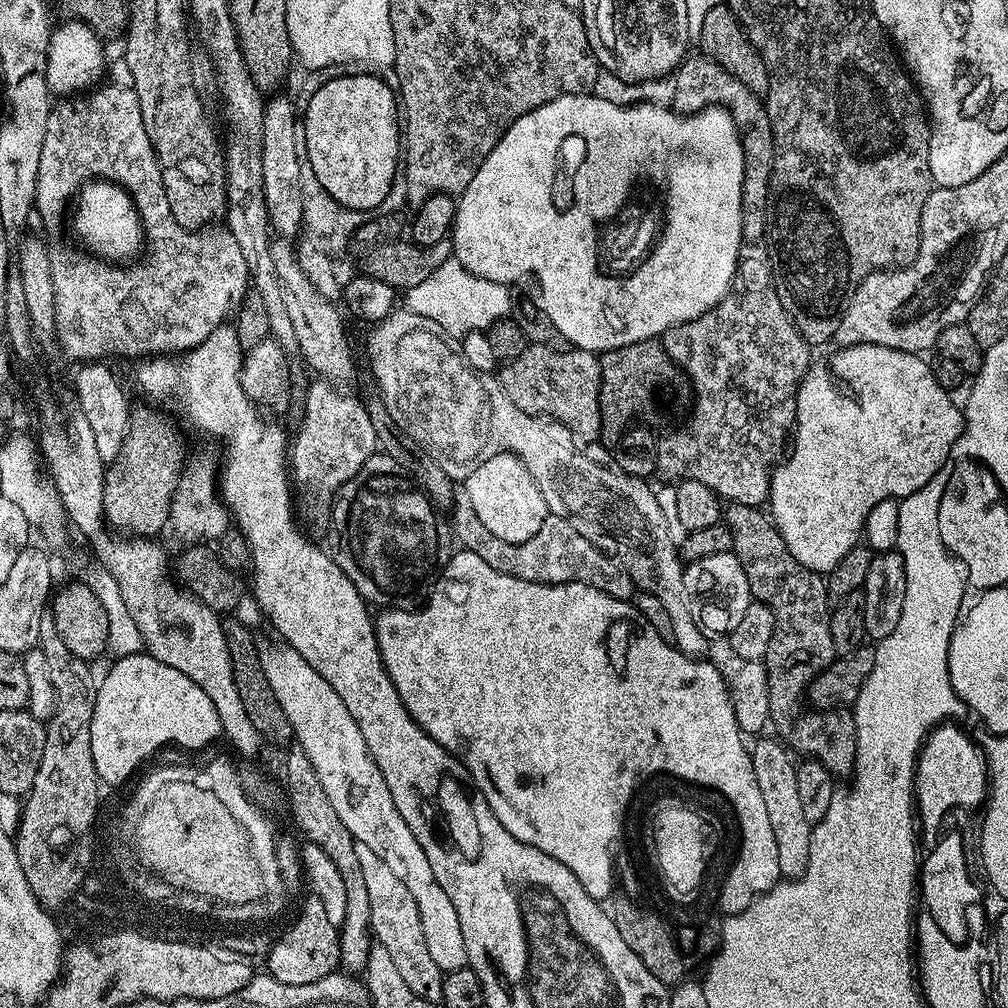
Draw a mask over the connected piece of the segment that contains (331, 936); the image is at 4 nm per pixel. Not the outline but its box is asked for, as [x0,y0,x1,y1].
[272,895,340,986]

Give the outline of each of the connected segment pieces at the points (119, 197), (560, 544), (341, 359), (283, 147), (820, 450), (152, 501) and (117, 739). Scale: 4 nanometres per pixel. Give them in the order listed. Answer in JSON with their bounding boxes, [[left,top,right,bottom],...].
[[72,179,146,262],[450,490,634,601],[270,239,356,382],[260,95,302,238],[766,344,966,574],[104,407,186,538],[90,654,221,785]]

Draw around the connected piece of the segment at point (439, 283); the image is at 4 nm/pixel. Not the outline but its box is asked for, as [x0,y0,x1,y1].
[407,260,514,338]

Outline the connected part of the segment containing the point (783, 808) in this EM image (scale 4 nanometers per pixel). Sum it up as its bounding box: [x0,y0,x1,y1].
[750,734,813,878]

